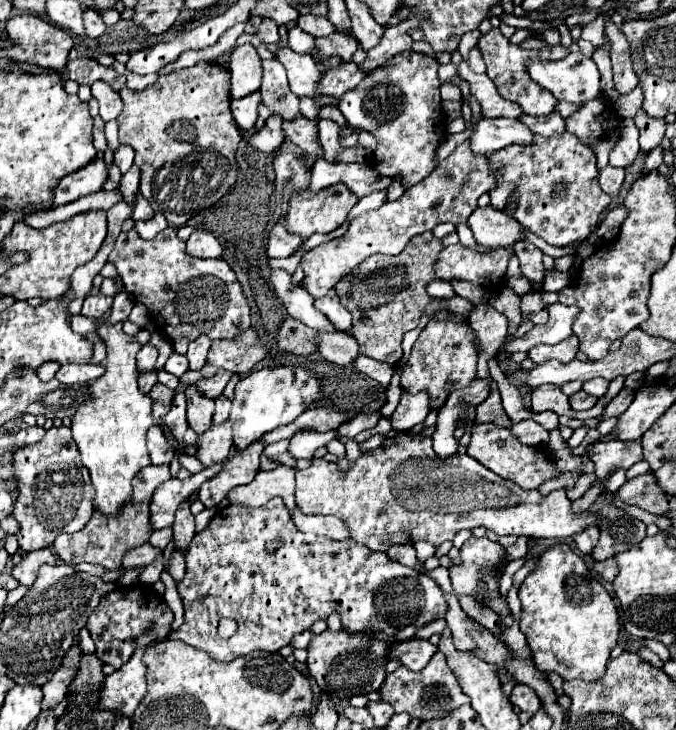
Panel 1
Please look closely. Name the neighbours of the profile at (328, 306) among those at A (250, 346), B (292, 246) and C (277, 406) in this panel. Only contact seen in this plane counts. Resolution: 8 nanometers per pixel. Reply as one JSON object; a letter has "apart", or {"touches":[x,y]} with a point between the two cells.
{"A":"apart","B":"apart","C":"apart"}

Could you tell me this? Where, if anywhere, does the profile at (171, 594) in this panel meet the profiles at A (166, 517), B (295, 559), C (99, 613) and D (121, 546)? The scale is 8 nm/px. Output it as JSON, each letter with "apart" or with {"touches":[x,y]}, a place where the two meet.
{"A":"apart","B":{"touches":[183,608]},"C":{"touches":[170,610]},"D":"apart"}

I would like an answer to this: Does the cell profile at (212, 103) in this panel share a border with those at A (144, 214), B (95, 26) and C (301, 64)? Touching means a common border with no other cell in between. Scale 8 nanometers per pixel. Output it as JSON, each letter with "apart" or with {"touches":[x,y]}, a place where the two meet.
{"A":{"touches":[148,201]},"B":"apart","C":"apart"}

